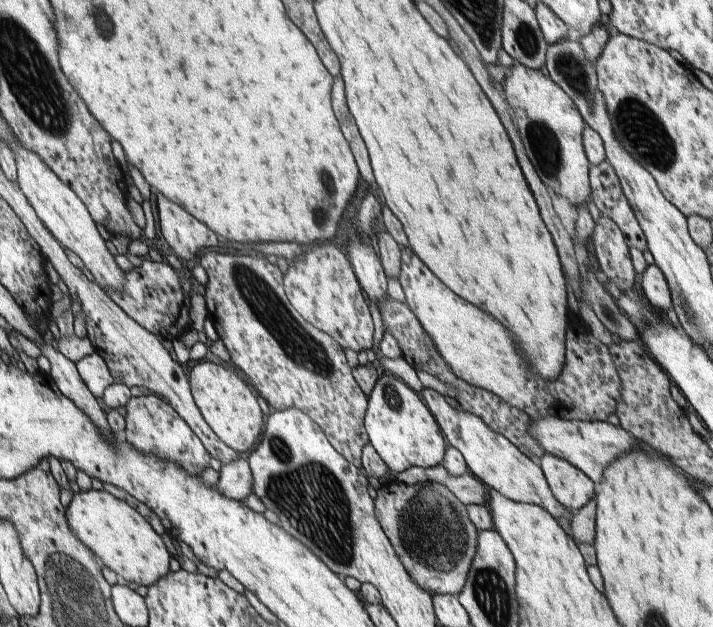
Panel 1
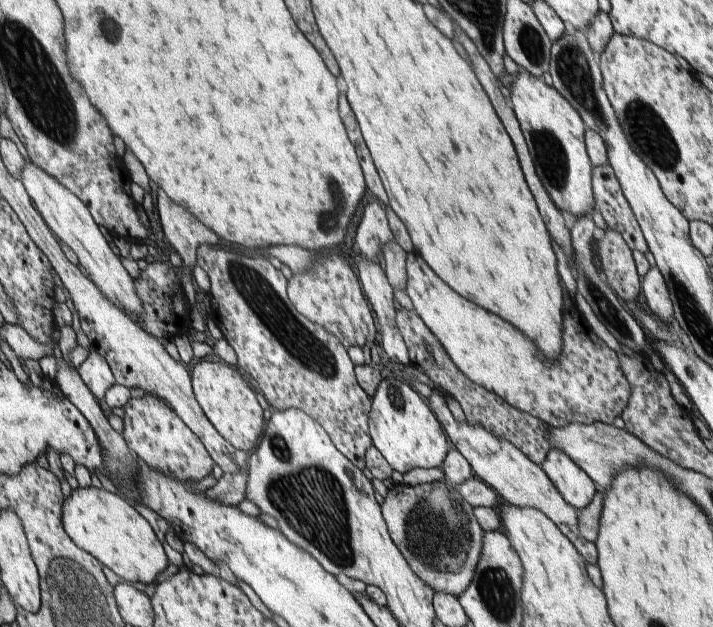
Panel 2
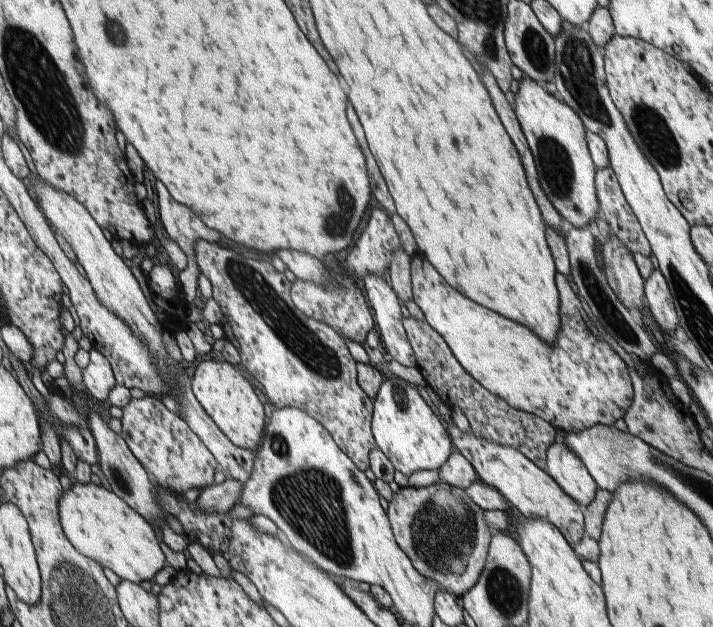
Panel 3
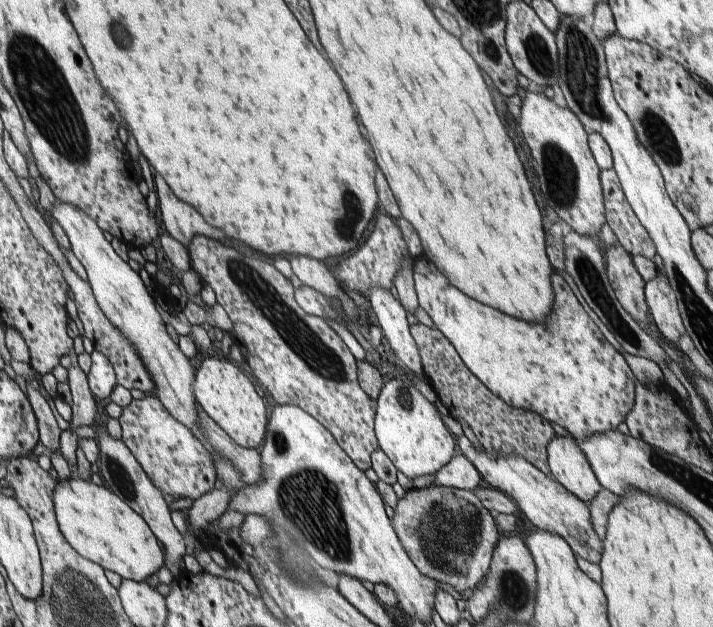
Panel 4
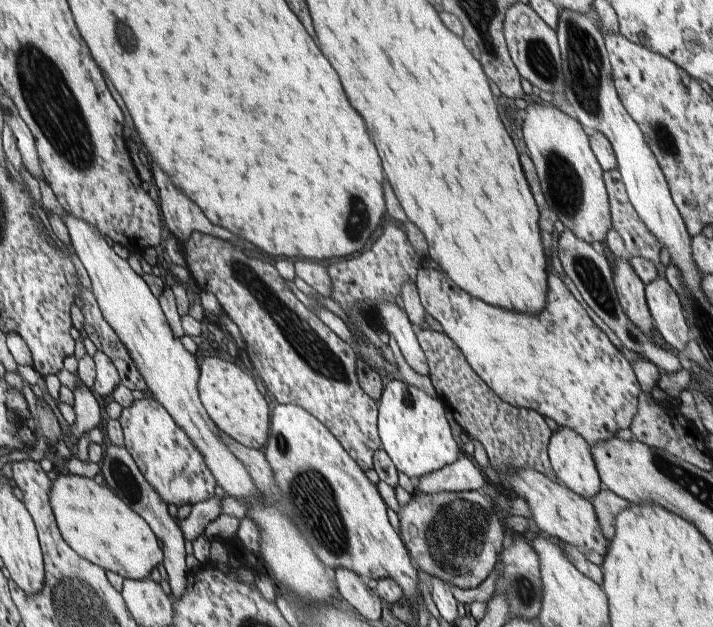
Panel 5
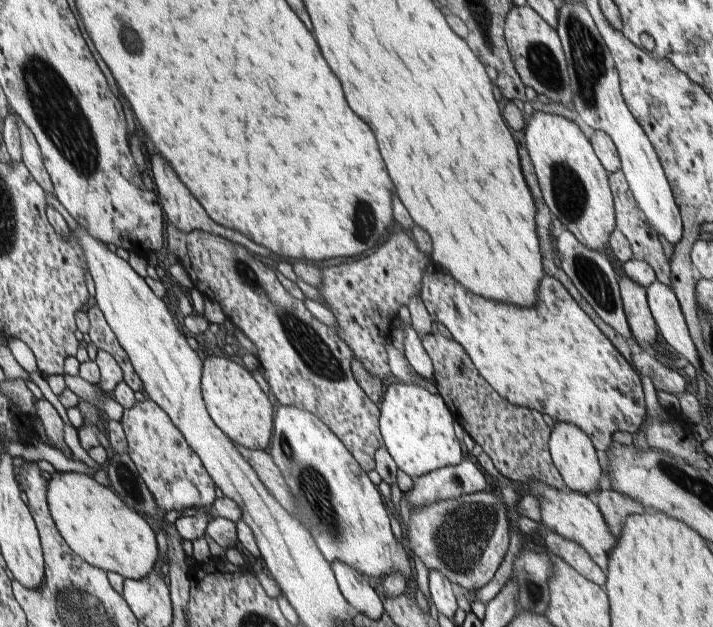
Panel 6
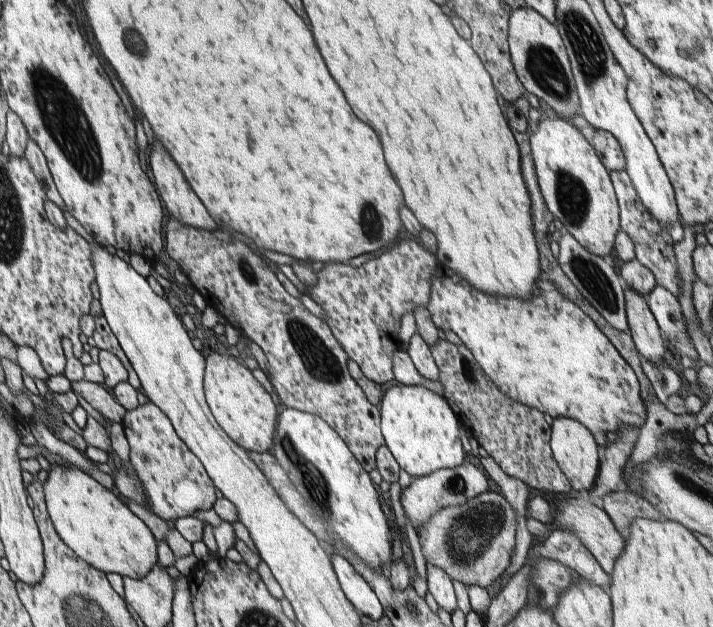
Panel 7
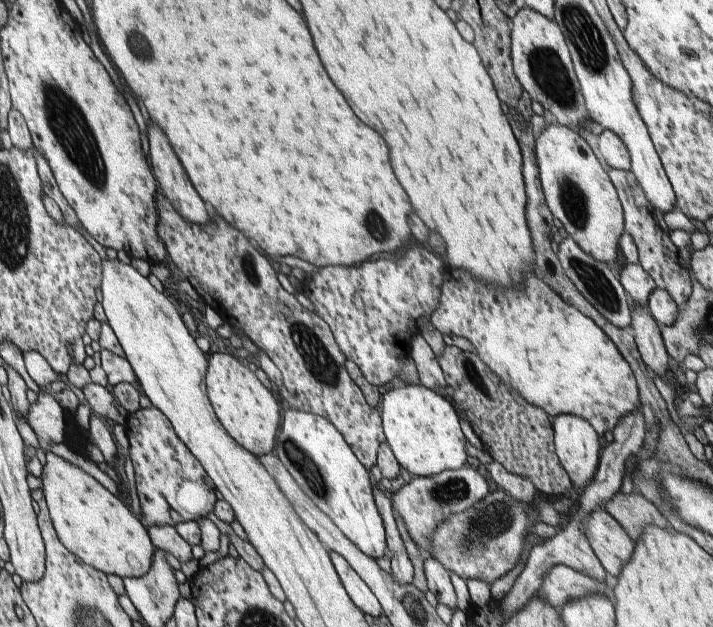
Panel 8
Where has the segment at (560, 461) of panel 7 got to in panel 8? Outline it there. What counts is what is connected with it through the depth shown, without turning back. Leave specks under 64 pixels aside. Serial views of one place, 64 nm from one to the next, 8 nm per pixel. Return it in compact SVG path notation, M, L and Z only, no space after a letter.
M570 414L559 415L552 419L552 424L553 432L556 434L554 444L556 445L560 464L566 470L566 474L568 474L573 486L580 492L587 484L592 482L592 478L596 474L600 461L600 438L594 432L594 428L586 420L578 418L578 416Z

